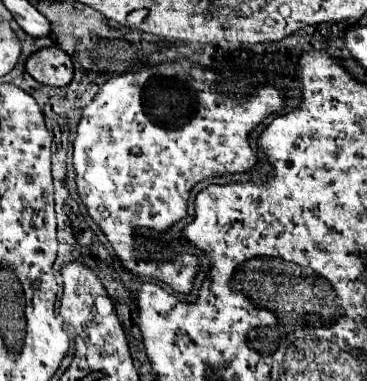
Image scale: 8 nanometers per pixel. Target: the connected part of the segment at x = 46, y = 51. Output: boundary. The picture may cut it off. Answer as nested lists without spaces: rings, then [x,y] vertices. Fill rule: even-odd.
[[[44,47],[32,53],[26,61],[26,71],[44,85],[64,87],[72,81],[74,67],[70,57],[58,47]]]

